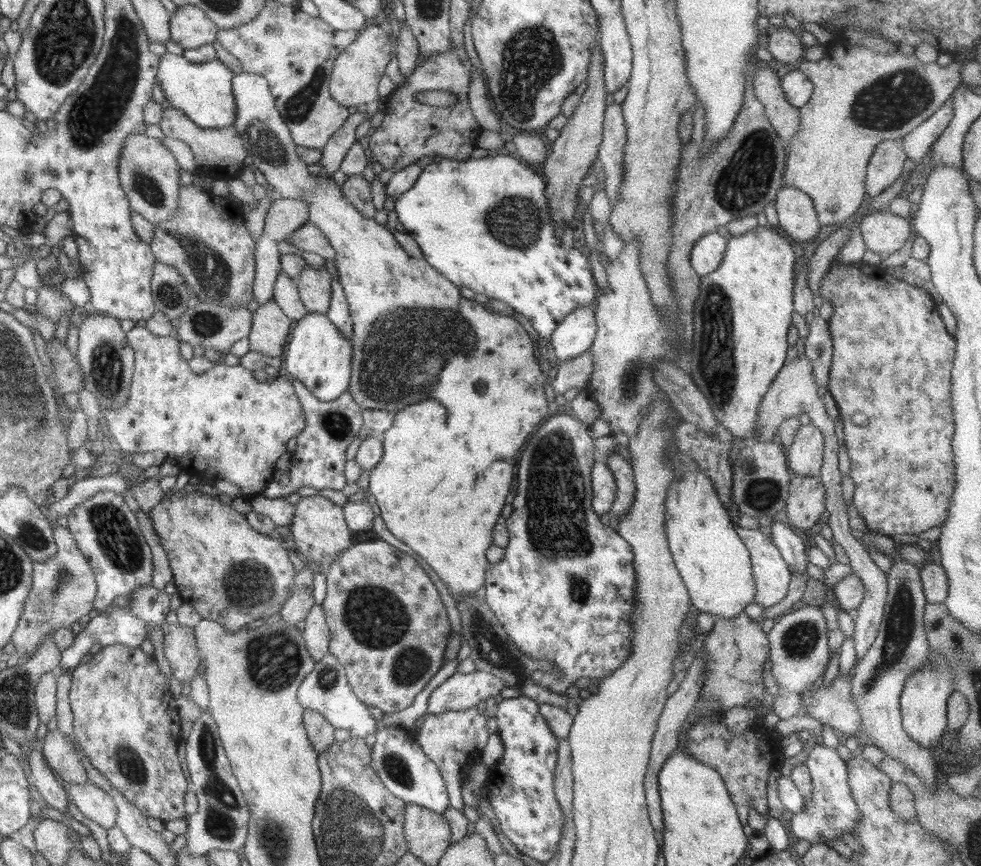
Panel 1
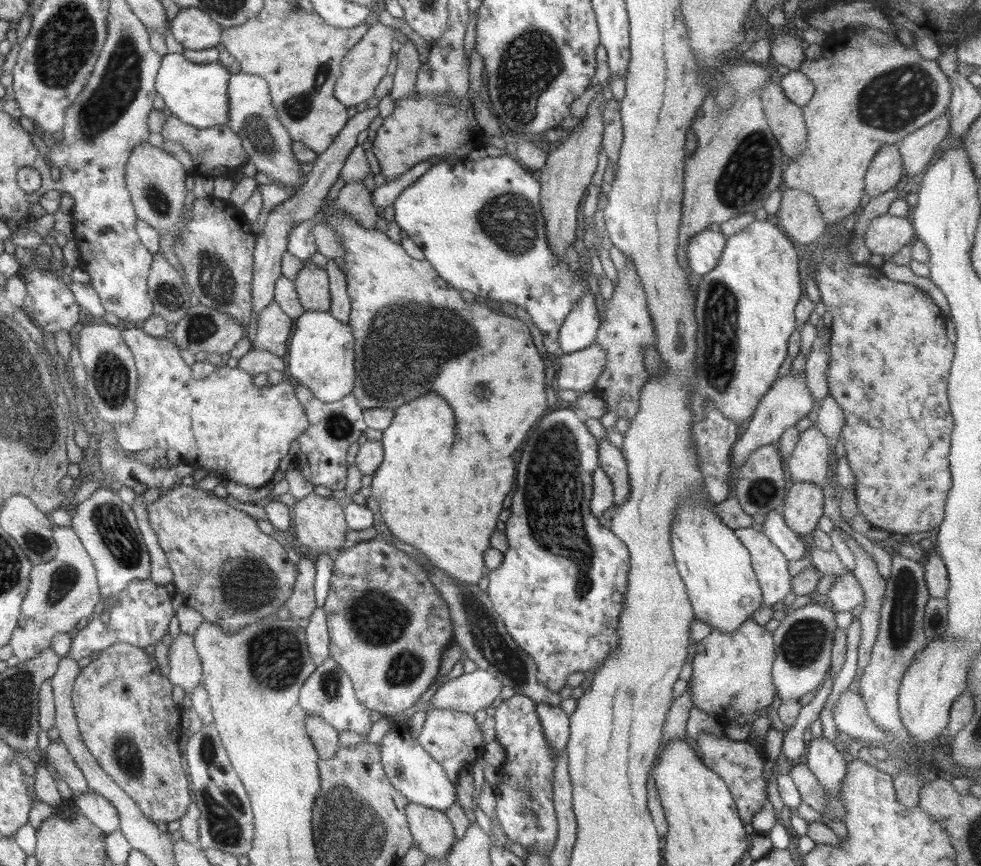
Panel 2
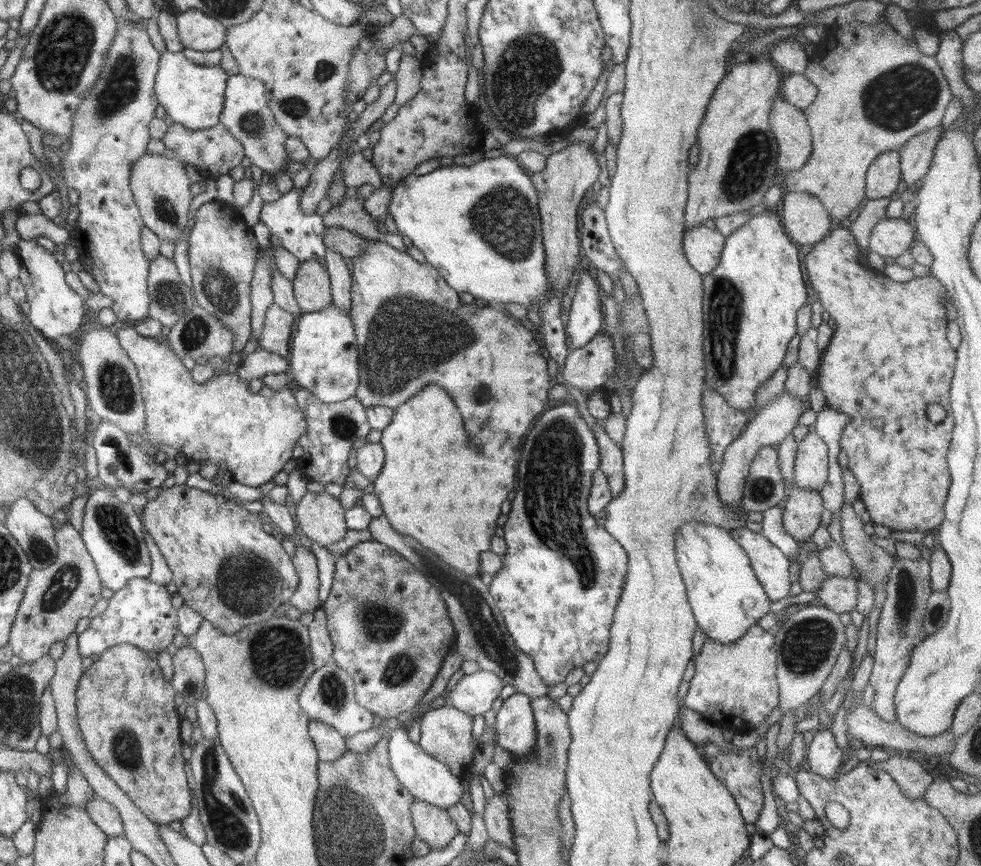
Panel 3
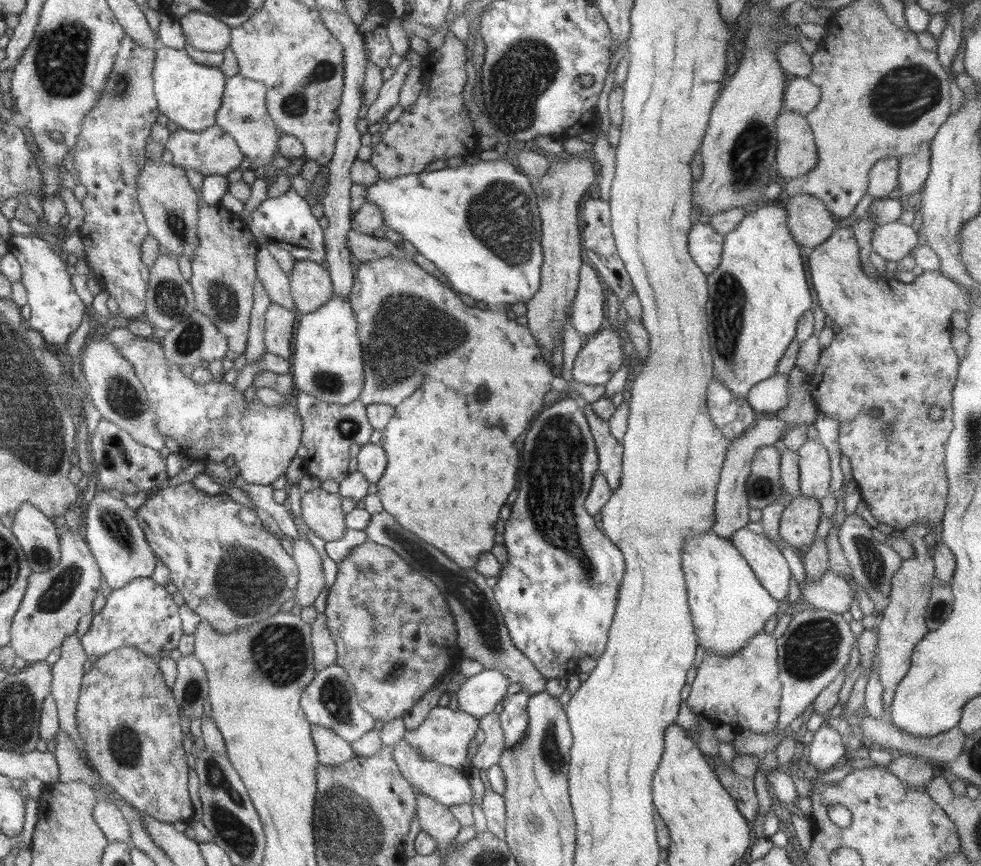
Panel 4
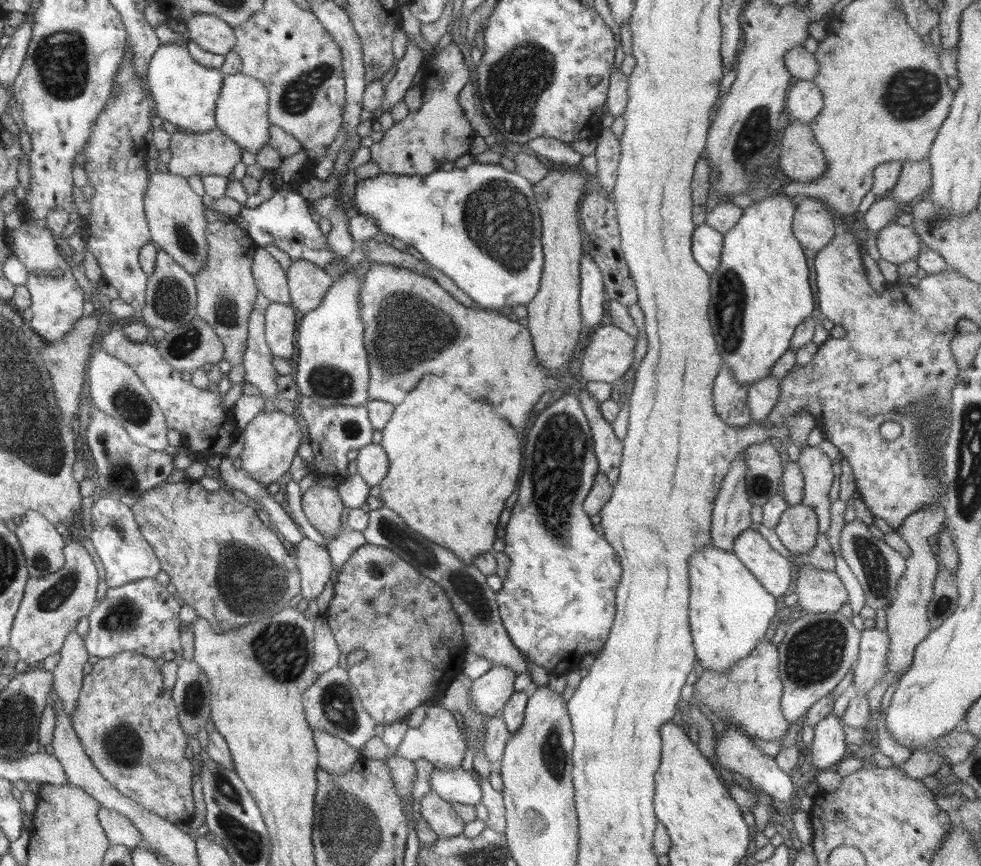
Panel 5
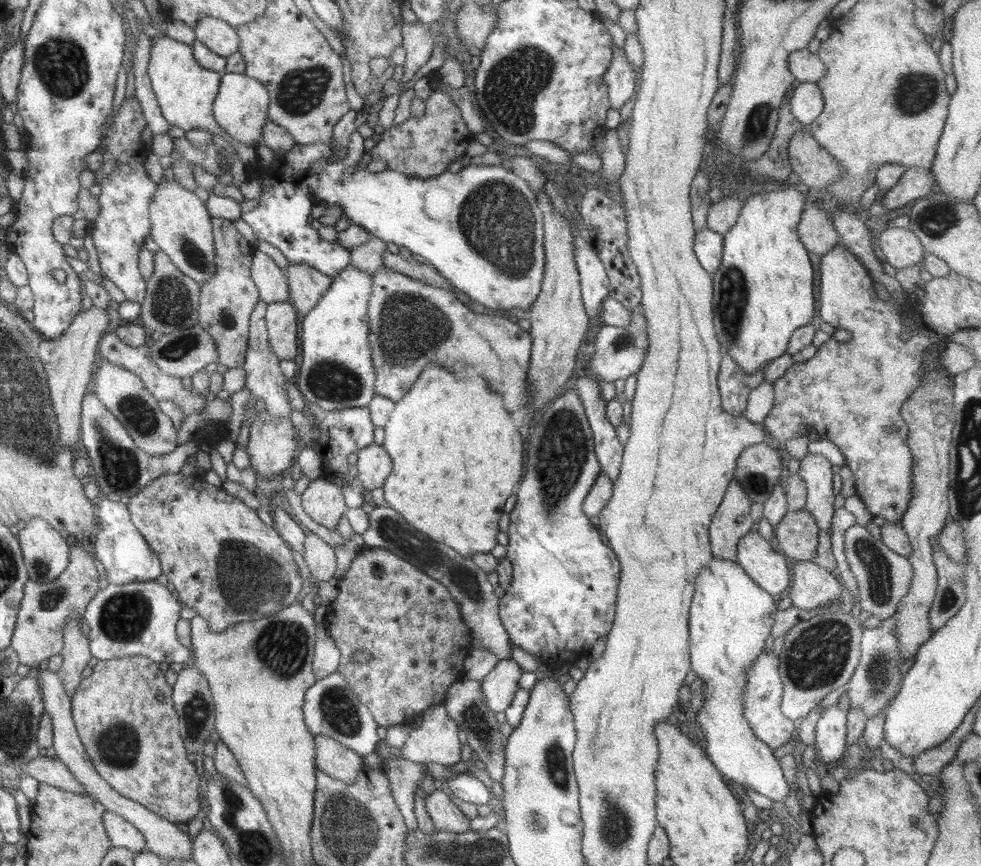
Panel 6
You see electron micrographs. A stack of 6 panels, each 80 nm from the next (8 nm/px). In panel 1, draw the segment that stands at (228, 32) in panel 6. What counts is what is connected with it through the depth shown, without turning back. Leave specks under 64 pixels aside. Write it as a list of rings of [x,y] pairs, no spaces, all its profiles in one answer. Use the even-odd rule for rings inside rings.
[[[193,4],[178,6],[169,18],[171,40],[183,49],[200,48],[217,41],[219,28],[209,16]]]

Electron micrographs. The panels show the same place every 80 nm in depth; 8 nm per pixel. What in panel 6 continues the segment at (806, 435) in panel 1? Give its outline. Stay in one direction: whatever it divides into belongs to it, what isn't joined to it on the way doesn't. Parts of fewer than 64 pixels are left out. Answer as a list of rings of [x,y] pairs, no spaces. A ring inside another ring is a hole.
[[[808,453],[800,461],[799,470],[807,492],[805,509],[814,517],[818,528],[828,532],[835,511],[831,469],[833,461],[820,453]]]

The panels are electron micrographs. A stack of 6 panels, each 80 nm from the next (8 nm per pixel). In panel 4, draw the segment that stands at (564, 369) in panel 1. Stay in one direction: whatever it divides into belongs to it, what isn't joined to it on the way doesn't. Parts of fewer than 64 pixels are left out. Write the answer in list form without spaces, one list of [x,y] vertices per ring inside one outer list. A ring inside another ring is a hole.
[[[611,328],[598,329],[580,349],[572,368],[572,378],[582,384],[605,385],[627,358],[623,346],[627,345],[617,332]]]

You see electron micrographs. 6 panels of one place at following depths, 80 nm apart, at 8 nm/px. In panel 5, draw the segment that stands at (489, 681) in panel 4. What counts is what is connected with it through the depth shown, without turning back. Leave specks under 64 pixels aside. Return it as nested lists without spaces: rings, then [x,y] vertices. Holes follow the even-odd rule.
[[[506,666],[491,667],[486,674],[472,681],[470,687],[472,710],[489,718],[502,711],[515,692],[516,678],[514,672],[510,672],[510,668]]]

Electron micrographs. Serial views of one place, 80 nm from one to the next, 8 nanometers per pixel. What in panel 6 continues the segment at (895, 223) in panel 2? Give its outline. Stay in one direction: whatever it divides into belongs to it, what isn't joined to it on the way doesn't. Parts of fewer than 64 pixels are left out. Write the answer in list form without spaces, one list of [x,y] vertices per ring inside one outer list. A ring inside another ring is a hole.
[[[889,226],[880,234],[880,248],[886,260],[897,270],[922,263],[926,254],[914,232]]]

